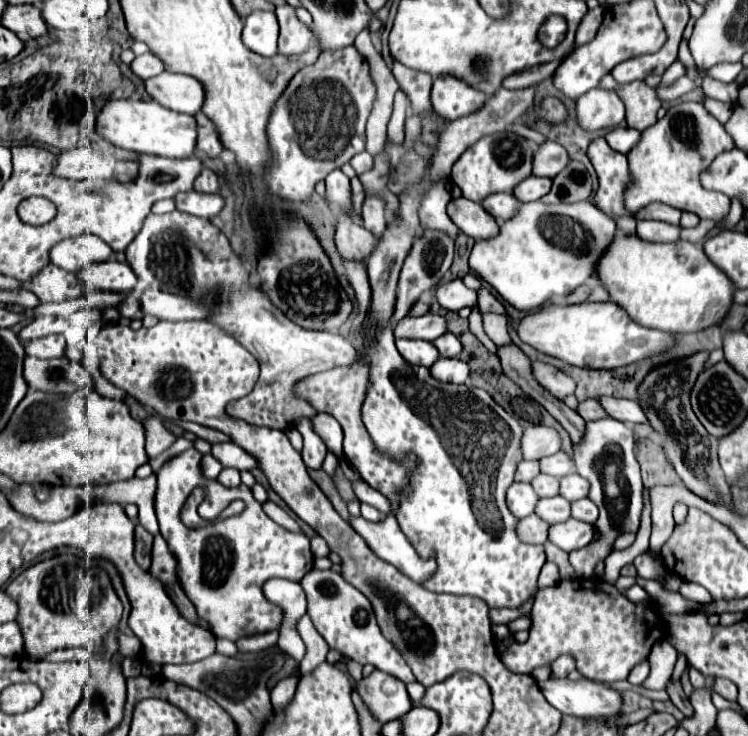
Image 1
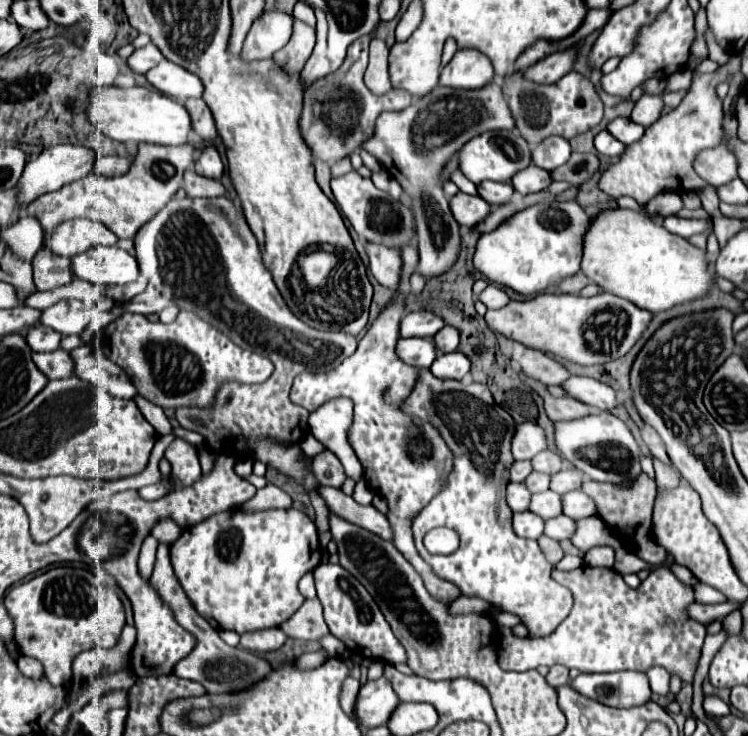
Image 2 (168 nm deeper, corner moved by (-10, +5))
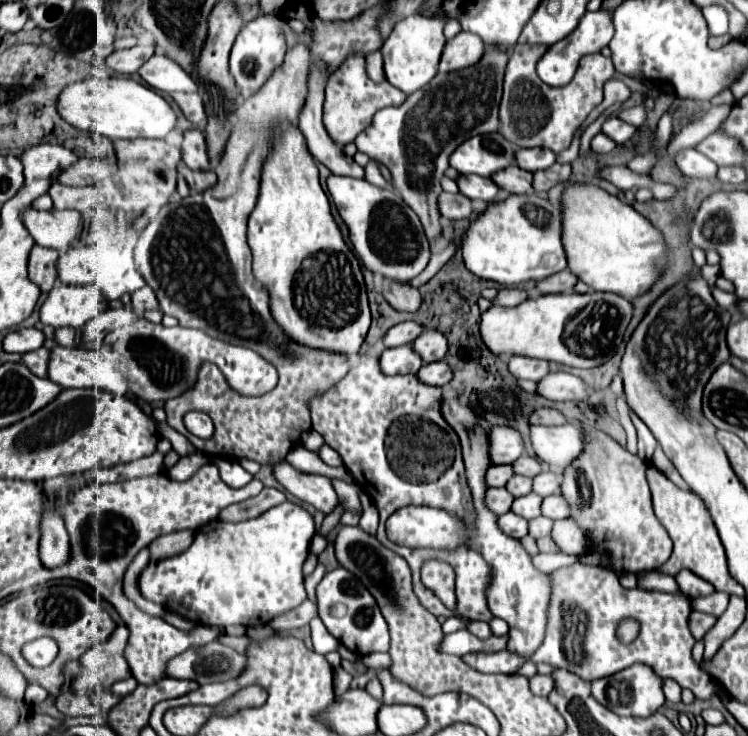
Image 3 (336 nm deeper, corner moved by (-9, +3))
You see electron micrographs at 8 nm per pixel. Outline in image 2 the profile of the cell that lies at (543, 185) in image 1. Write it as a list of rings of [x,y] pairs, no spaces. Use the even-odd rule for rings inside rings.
[[[529,165],[527,169],[523,169],[523,173],[515,173],[515,177],[511,179],[511,185],[521,195],[529,195],[535,191],[547,189],[551,185],[551,175],[535,165]]]

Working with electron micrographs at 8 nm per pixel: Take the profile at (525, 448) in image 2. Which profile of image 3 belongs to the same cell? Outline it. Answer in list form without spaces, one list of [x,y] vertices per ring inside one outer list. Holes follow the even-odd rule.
[[[512,427],[490,429],[490,457],[494,459],[494,465],[514,463],[524,453],[526,453],[526,447],[520,431]]]

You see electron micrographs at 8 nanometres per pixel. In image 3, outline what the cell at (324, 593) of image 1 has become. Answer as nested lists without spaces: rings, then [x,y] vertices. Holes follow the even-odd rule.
[[[338,567],[322,577],[322,581],[316,587],[316,599],[322,623],[346,649],[350,649],[356,655],[370,655],[376,651],[388,653],[390,649],[388,625],[374,597],[358,581],[354,581],[344,567]]]

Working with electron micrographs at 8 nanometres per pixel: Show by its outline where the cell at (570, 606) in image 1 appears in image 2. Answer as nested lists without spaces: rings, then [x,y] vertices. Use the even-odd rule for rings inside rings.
[[[583,565],[575,571],[553,571],[553,579],[571,589],[573,593],[573,609],[567,619],[547,637],[520,638],[513,635],[507,627],[501,629],[501,647],[499,647],[499,667],[505,671],[529,671],[539,665],[567,665],[569,669],[577,669],[581,673],[611,673],[611,671],[647,671],[653,665],[665,667],[669,673],[681,677],[681,681],[693,683],[697,663],[701,657],[701,647],[705,639],[705,627],[689,617],[687,605],[691,605],[693,589],[683,585],[669,569],[655,569],[639,589],[627,587],[623,577],[607,567],[589,567]]]

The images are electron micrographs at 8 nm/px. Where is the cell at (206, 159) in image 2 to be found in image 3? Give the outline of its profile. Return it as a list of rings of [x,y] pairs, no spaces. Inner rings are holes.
[[[186,131],[184,143],[182,143],[182,161],[190,169],[198,171],[208,171],[210,169],[210,155],[208,155],[208,145],[204,139],[202,131]]]

